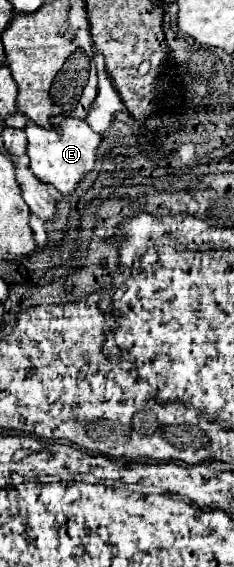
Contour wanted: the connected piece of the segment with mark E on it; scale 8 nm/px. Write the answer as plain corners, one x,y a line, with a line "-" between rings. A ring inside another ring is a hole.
54,117
54,129
42,129
34,123
28,123
28,157
32,173
48,185
54,185
62,195
74,193
76,185
94,169
98,147
102,135
94,133
86,121
68,119
68,117

